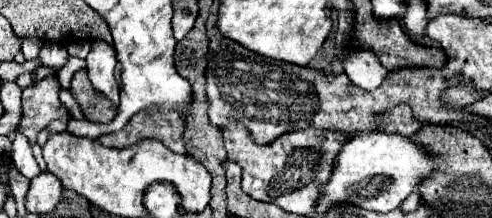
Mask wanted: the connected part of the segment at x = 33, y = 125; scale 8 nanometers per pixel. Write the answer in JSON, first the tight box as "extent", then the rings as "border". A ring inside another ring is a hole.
{"extent":[18,76,70,144],"border":[[[48,76],[42,82],[26,88],[22,102],[22,120],[18,132],[28,138],[30,144],[36,144],[36,134],[52,120],[68,120],[70,112],[62,106],[58,98],[58,78]]]}

